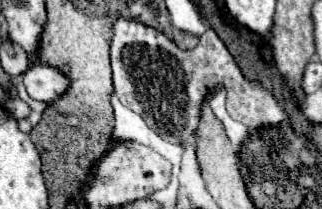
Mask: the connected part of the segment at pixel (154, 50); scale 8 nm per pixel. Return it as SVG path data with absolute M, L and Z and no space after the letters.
M125 18L115 22L113 32L111 68L115 94L121 104L137 112L147 122L147 126L167 142L183 144L195 134L201 102L215 86L225 86L229 94L227 111L231 117L249 128L267 124L275 126L287 116L283 106L269 90L261 86L261 82L251 82L241 74L233 56L211 28L199 38L199 44L193 50L181 50L163 32Z

